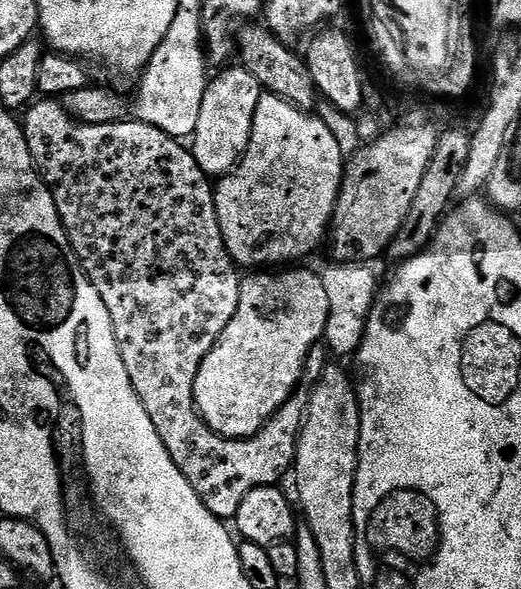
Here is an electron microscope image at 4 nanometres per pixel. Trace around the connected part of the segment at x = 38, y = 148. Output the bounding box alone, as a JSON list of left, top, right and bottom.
[22,100,308,519]

